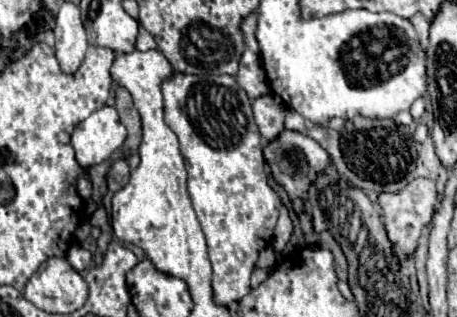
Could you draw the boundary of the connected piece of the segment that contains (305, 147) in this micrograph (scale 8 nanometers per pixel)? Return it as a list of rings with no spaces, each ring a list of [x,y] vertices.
[[[285,129],[275,141],[265,143],[263,155],[265,155],[265,161],[271,167],[271,173],[273,173],[275,181],[285,187],[285,191],[289,193],[289,197],[291,197],[291,201],[295,205],[295,211],[301,213],[301,209],[303,209],[301,193],[305,193],[309,189],[309,185],[315,181],[317,173],[321,173],[329,165],[327,151],[317,141],[307,137],[305,133],[297,133],[297,131],[287,131]]]

